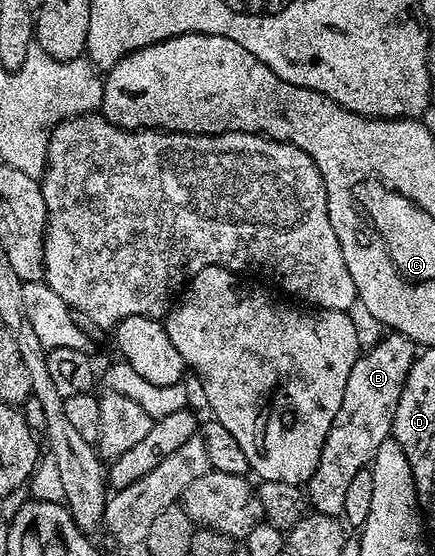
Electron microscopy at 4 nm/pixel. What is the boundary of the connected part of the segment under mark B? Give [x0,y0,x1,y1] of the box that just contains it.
[304,333,416,516]

